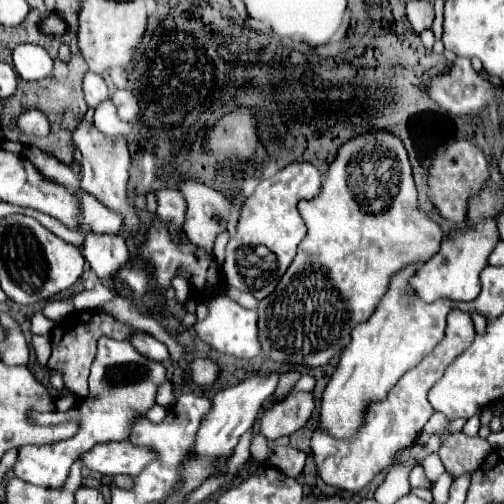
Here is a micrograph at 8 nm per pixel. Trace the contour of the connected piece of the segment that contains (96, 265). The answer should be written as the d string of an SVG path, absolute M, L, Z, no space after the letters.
M86 229L88 239L84 243L84 259L92 267L92 271L100 277L100 281L114 289L116 295L126 297L128 289L126 285L116 281L118 271L130 263L130 251L126 245L126 239L122 235L112 233L94 233Z

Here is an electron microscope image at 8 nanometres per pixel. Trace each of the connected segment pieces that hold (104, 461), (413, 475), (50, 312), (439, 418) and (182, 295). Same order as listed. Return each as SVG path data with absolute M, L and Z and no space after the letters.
M130 441L98 443L92 451L80 455L86 469L100 475L130 475L136 477L156 453L148 447L136 447Z
M420 465L410 471L408 481L410 487L426 487L426 489L430 489L430 483L428 483L428 479L424 477L424 469L422 469Z
M48 301L42 311L44 311L44 315L48 319L60 323L60 321L64 321L74 311L74 305L70 301Z
M434 413L428 419L428 423L424 425L424 431L430 435L430 433L436 433L436 431L442 431L446 425L448 425L448 419L444 415L440 415L440 413Z
M179 275L172 281L172 287L175 289L175 299L180 304L185 304L188 301L188 285Z

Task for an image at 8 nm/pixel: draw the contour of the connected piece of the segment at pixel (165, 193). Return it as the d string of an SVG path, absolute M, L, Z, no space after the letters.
M162 189L156 191L156 201L158 201L158 215L162 219L172 221L172 235L176 239L176 233L180 231L182 223L184 223L184 197L180 193L176 193L176 189Z

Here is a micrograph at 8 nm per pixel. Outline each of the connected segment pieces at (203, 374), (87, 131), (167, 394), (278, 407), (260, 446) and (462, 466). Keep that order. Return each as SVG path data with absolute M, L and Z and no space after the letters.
M202 357L192 359L188 363L188 367L190 367L190 371L188 371L190 381L200 385L200 387L212 385L218 379L218 375L220 375L220 367L214 361L210 361L210 359L202 359Z
M80 119L76 131L72 131L72 143L74 143L76 151L82 155L80 189L86 193L92 193L102 203L106 203L110 209L122 213L124 229L132 235L138 235L142 231L142 227L136 217L136 211L132 209L132 205L128 203L128 197L126 197L128 167L130 167L130 153L126 147L126 139L120 139L120 143L108 143L108 139L104 139L104 135L100 135L100 129L94 123Z
M166 381L166 383L158 389L156 401L158 401L158 405L162 405L162 407L166 407L166 409L168 409L168 405L174 405L174 403L176 403L176 397L174 397L174 391L172 391L172 383Z
M310 391L292 393L264 413L260 433L264 433L266 439L292 435L308 423L312 411L314 411L314 395Z
M258 433L252 440L250 447L251 455L264 464L268 455L272 452L271 448L268 446L268 442L265 437Z
M456 433L450 435L442 447L438 449L438 455L446 467L446 471L450 471L454 477L472 471L476 467L480 467L482 459L492 451L492 447L488 445L486 439L482 437L466 437L464 433Z

